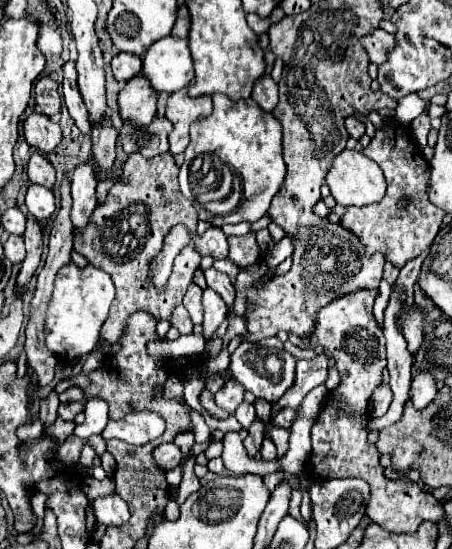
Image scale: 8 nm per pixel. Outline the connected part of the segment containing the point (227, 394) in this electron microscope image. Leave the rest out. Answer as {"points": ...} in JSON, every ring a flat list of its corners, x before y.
{"points":[[232,379,232,381,228,381,228,385,224,385,224,387,214,395,216,405,222,407,222,409,226,409,226,411,230,411,230,413,234,413,234,409,244,401,244,391,246,391,246,389,244,389,236,379]]}

